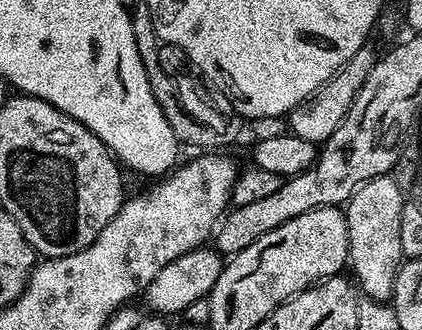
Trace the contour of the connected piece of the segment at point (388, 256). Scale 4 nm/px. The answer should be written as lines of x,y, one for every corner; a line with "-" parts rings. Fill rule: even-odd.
387,175
364,182
344,205
350,244
348,269
358,276
357,288
371,301
386,303
393,298
398,270
404,264
400,247
402,202
402,190
394,177

